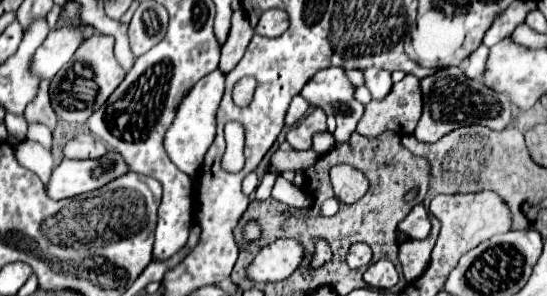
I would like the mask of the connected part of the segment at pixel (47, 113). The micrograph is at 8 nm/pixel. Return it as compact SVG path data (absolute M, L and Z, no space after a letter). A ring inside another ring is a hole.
M43 79L39 83L39 89L37 89L37 95L35 99L27 105L25 109L25 117L27 121L39 121L39 123L45 123L49 125L49 129L55 129L57 125L57 115L51 107L51 99L49 99L49 81Z

